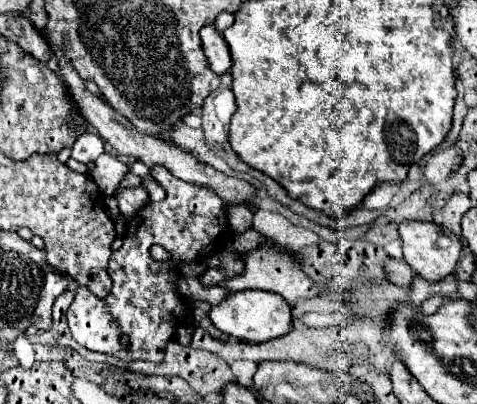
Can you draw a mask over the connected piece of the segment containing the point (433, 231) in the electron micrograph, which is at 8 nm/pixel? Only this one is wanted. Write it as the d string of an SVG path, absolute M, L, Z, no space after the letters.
M403 221L399 225L399 237L403 241L403 257L411 269L427 281L441 281L455 271L455 263L461 257L461 239L449 229L429 221Z

